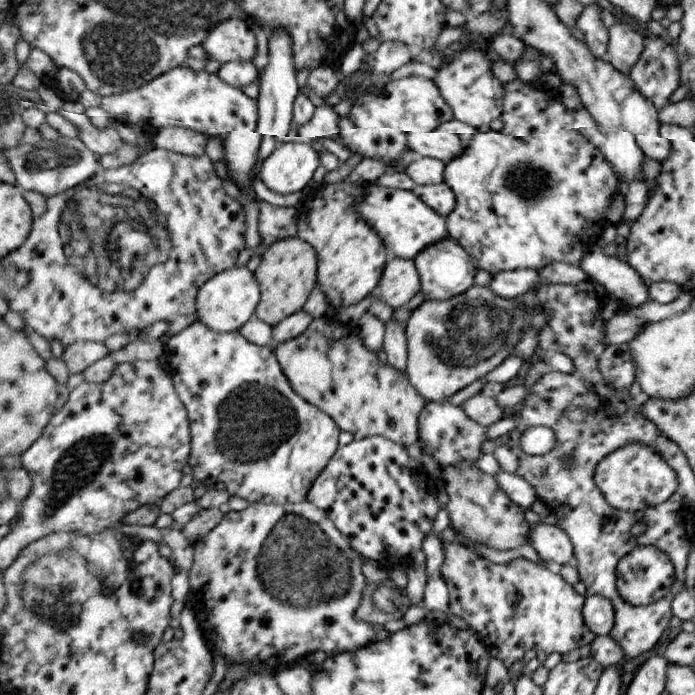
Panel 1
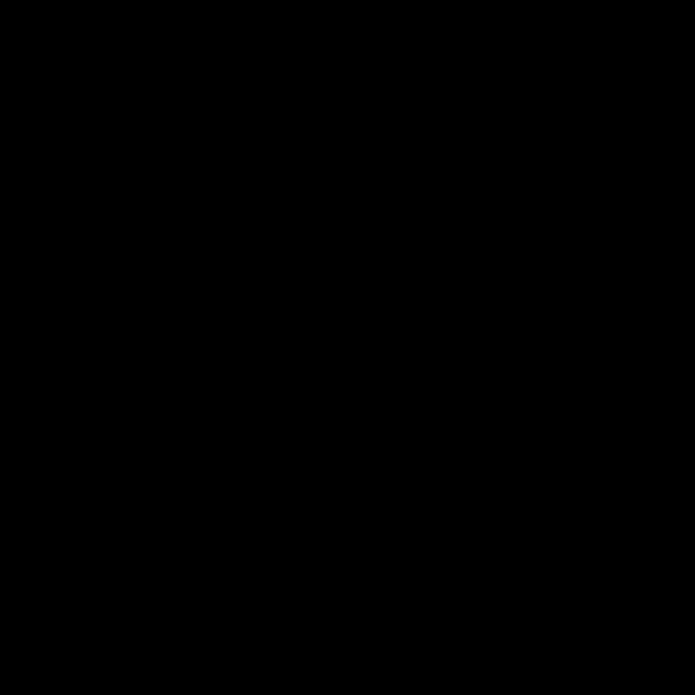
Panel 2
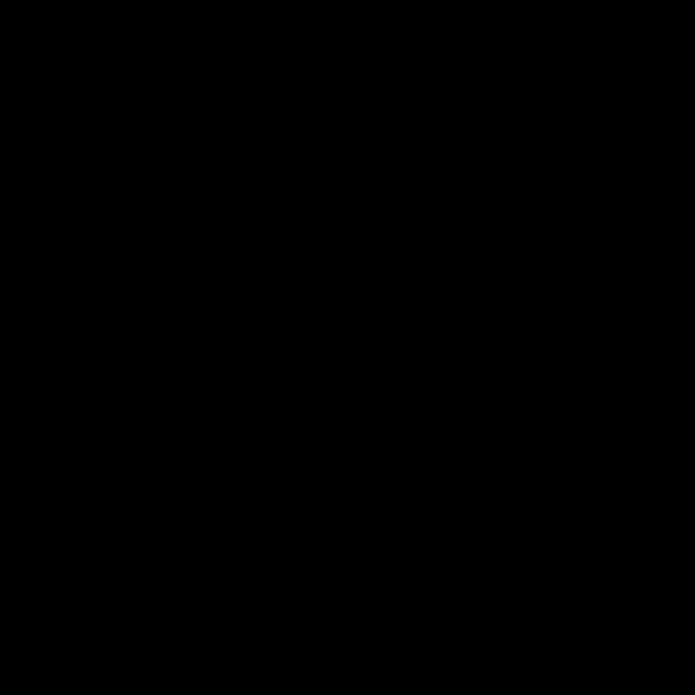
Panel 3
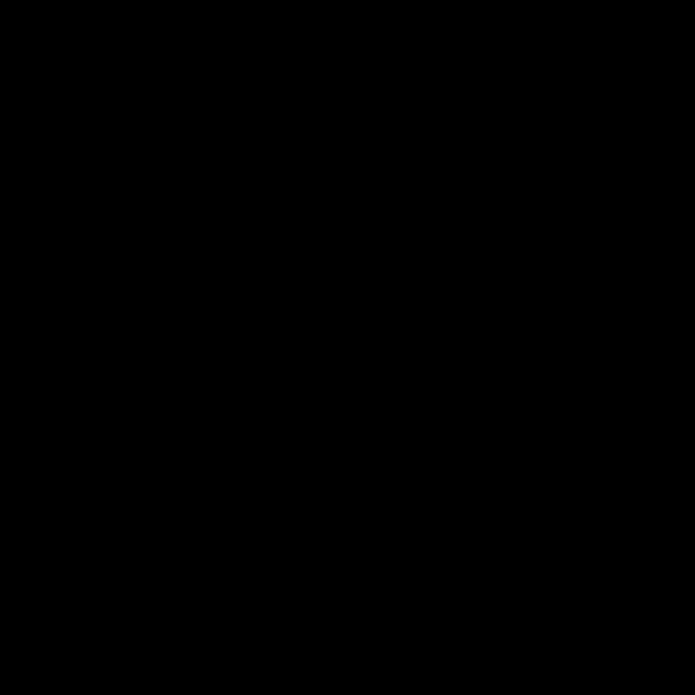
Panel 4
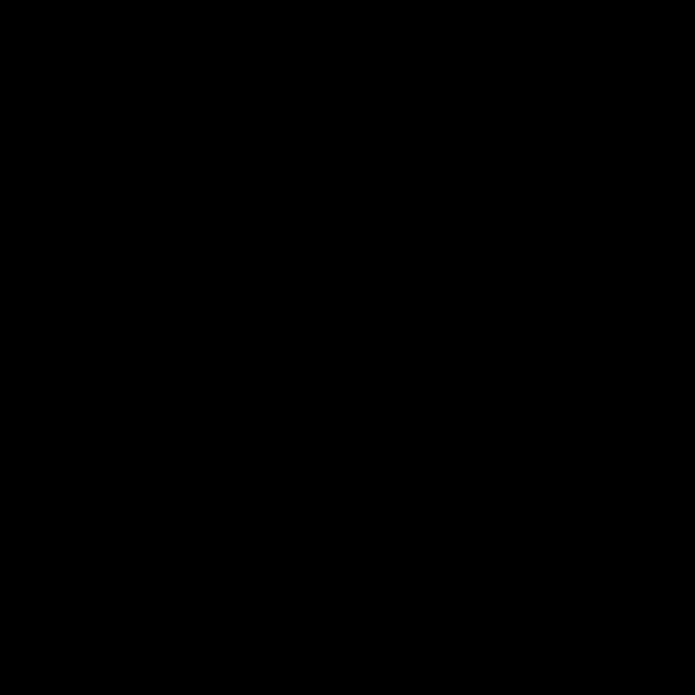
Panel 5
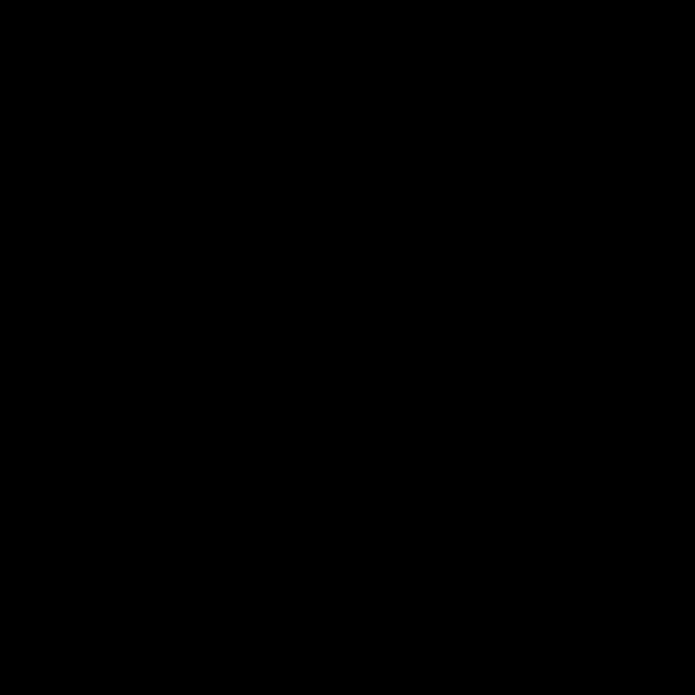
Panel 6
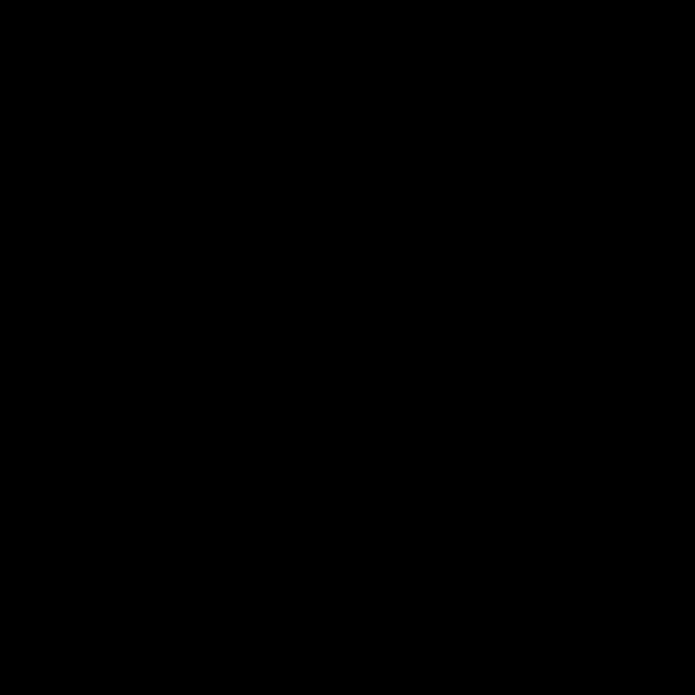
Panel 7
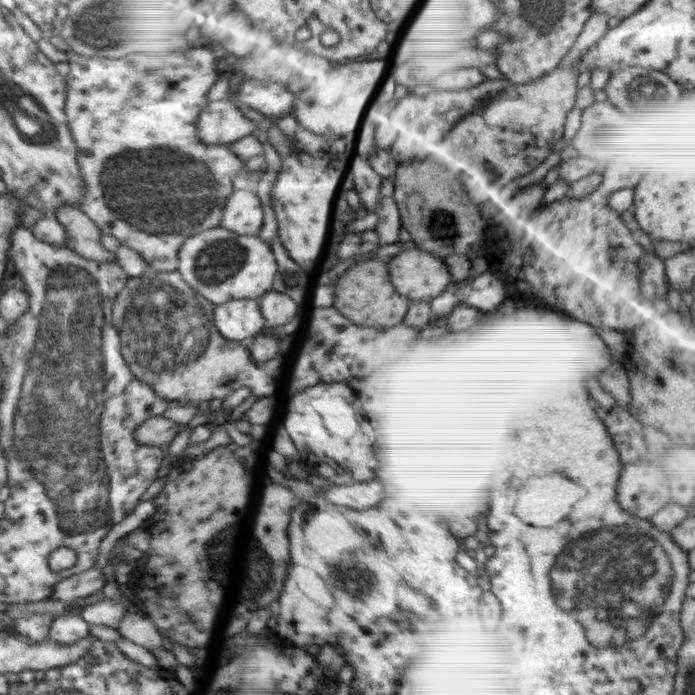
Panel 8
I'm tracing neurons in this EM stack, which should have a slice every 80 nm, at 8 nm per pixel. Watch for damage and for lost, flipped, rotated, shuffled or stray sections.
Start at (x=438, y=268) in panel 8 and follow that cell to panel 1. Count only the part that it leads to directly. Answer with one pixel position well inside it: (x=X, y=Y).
(x=229, y=300)

